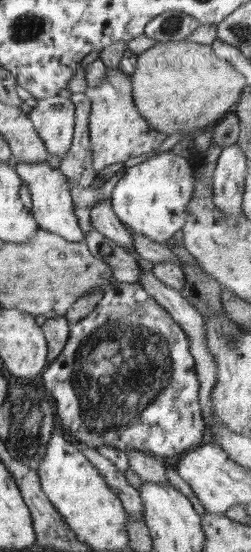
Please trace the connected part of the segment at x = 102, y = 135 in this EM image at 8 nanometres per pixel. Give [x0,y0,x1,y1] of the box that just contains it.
[84,68,166,172]

